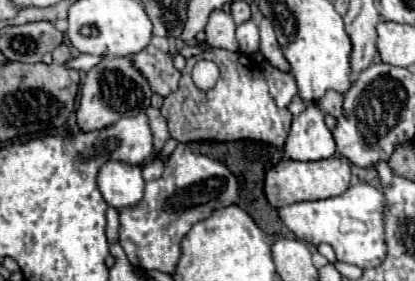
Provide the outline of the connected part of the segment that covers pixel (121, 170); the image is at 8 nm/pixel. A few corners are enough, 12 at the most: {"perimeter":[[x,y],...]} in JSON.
{"perimeter":[[106,161],[98,171],[102,197],[114,209],[144,195],[138,165]]}

